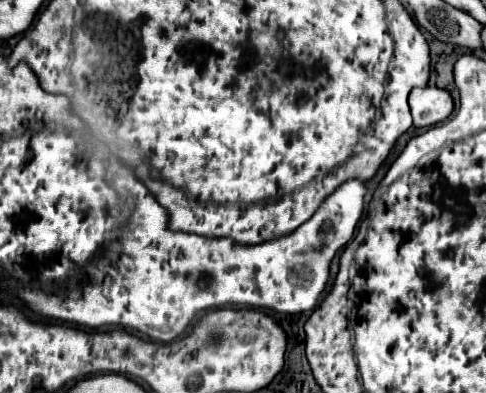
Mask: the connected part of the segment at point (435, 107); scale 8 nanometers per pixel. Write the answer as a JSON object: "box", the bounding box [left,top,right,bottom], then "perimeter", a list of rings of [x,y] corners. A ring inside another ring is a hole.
{"box":[411,87,453,127],"perimeter":[[[417,87],[411,91],[411,113],[415,127],[429,127],[445,121],[453,111],[449,91],[439,87]]]}

